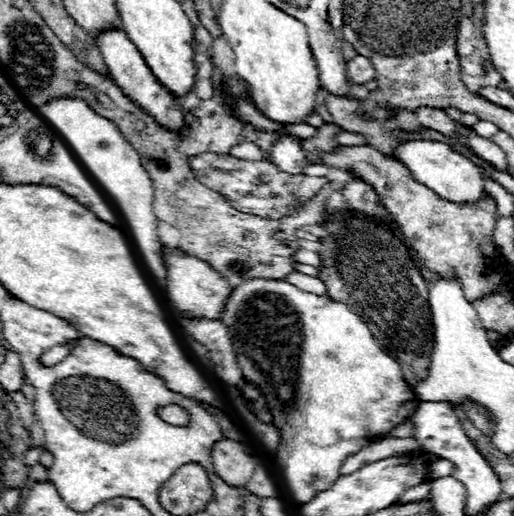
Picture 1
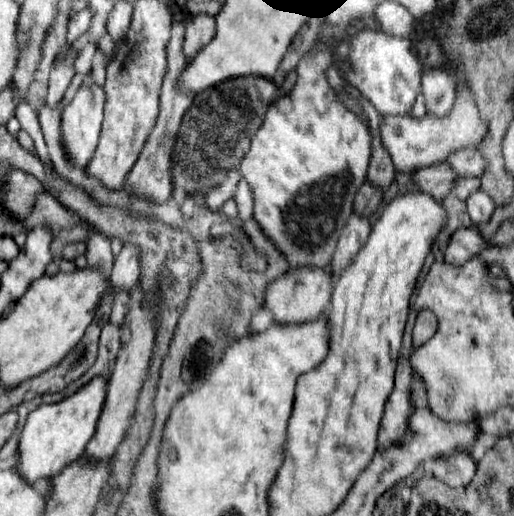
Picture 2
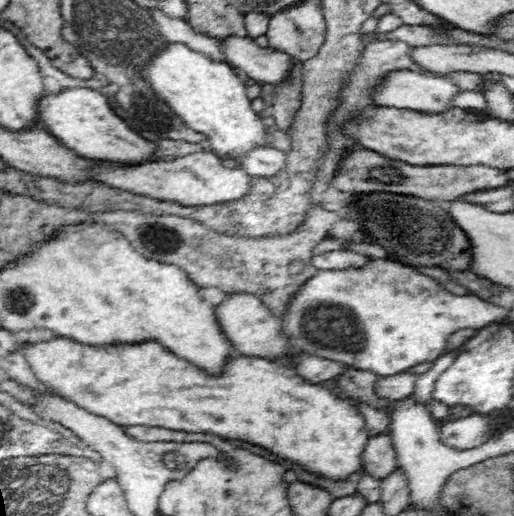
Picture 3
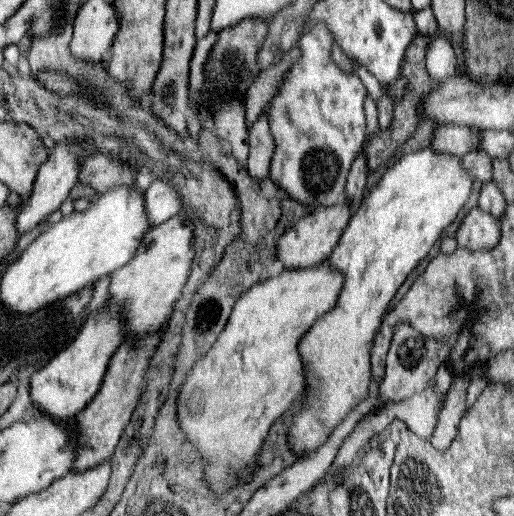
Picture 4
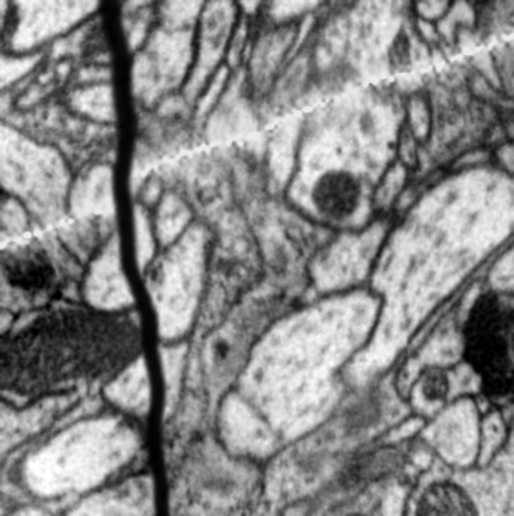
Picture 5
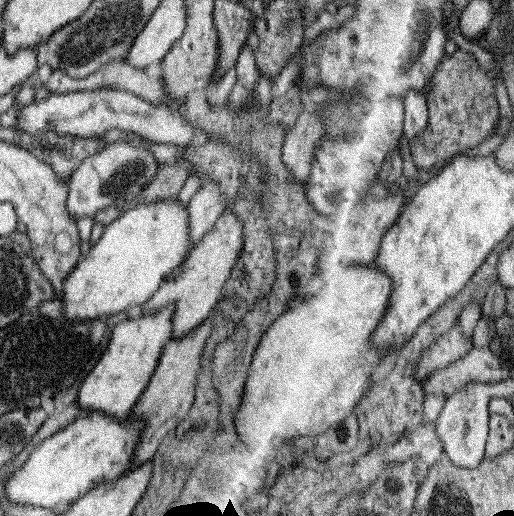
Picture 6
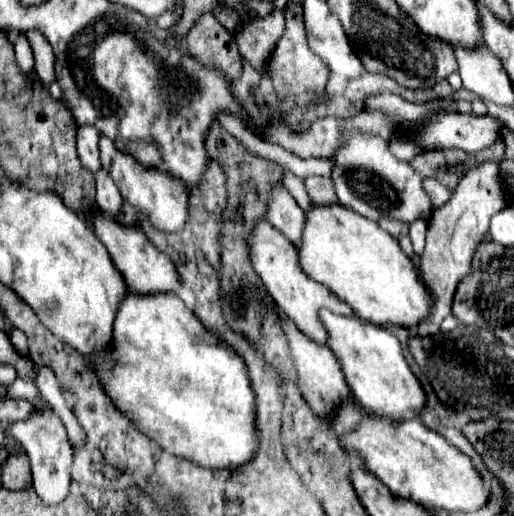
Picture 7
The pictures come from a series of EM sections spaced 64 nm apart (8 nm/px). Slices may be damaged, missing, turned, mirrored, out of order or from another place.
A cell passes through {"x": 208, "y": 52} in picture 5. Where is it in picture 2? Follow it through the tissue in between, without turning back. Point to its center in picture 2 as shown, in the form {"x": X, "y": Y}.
{"x": 149, "y": 178}

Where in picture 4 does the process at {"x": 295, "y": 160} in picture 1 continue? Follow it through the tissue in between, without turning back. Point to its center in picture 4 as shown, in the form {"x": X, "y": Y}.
{"x": 163, "y": 202}

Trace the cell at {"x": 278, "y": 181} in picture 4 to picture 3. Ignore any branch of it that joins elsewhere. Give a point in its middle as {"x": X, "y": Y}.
{"x": 386, "y": 317}

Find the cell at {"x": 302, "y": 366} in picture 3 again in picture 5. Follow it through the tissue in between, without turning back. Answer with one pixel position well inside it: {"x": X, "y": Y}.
{"x": 391, "y": 188}

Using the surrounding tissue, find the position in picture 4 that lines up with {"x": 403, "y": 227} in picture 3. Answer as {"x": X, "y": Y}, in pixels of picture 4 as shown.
{"x": 222, "y": 88}

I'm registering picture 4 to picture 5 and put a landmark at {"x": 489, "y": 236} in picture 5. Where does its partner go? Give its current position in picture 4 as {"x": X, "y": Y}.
{"x": 449, "y": 211}

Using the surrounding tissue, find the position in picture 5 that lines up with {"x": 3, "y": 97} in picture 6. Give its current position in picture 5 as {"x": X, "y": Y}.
{"x": 14, "y": 87}

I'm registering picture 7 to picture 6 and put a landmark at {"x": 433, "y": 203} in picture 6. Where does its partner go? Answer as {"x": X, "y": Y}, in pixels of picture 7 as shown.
{"x": 76, "y": 242}

